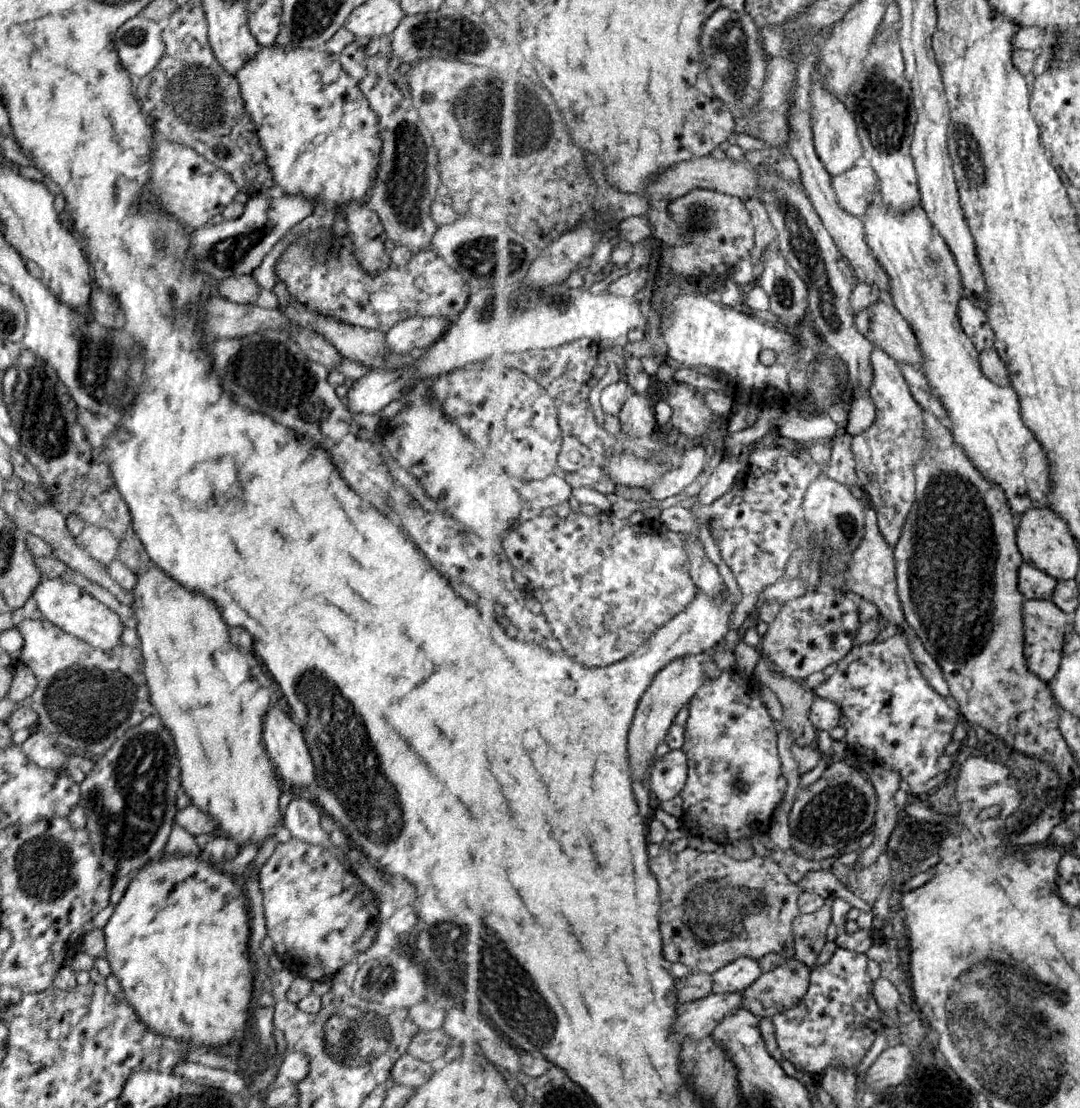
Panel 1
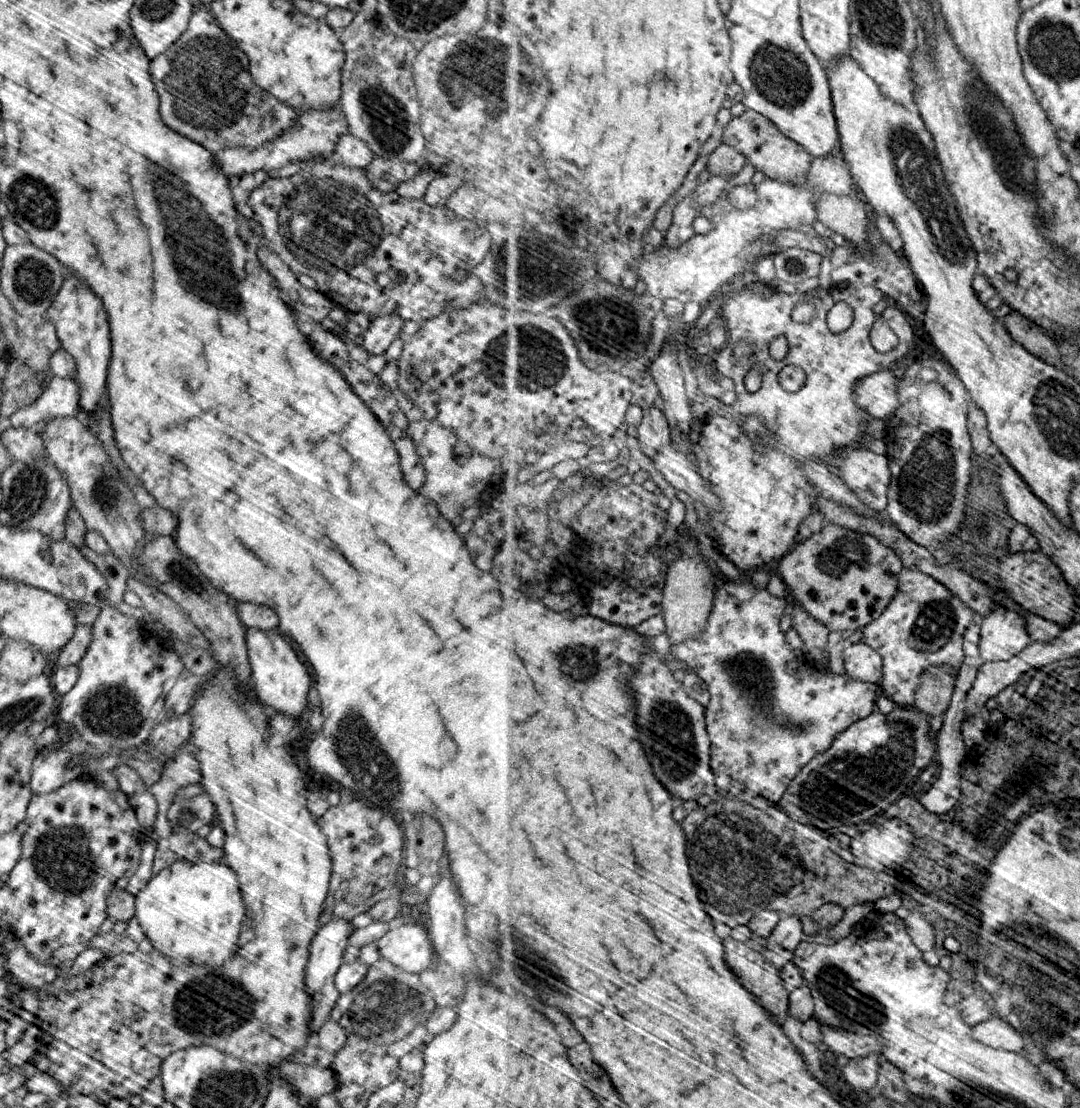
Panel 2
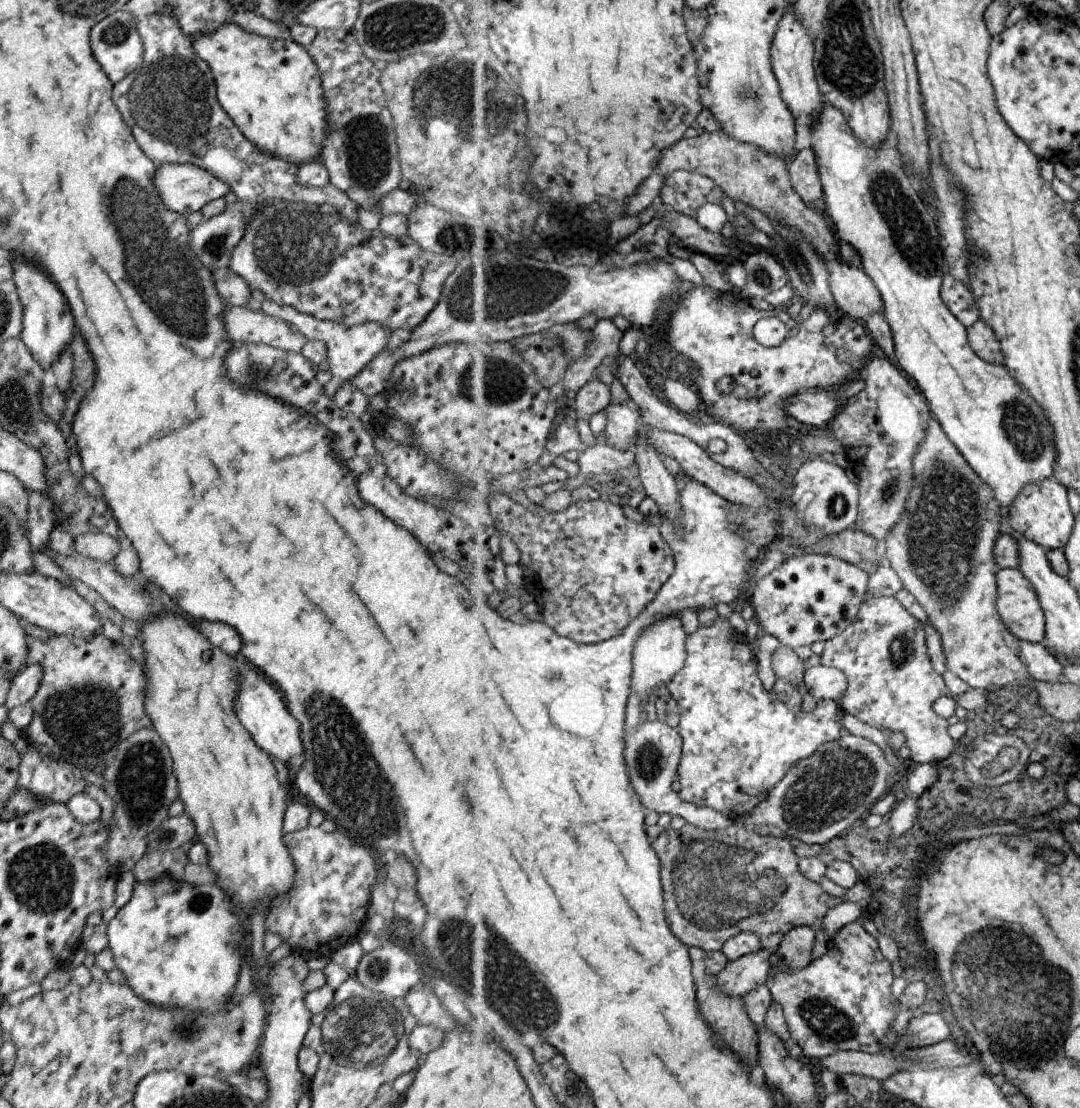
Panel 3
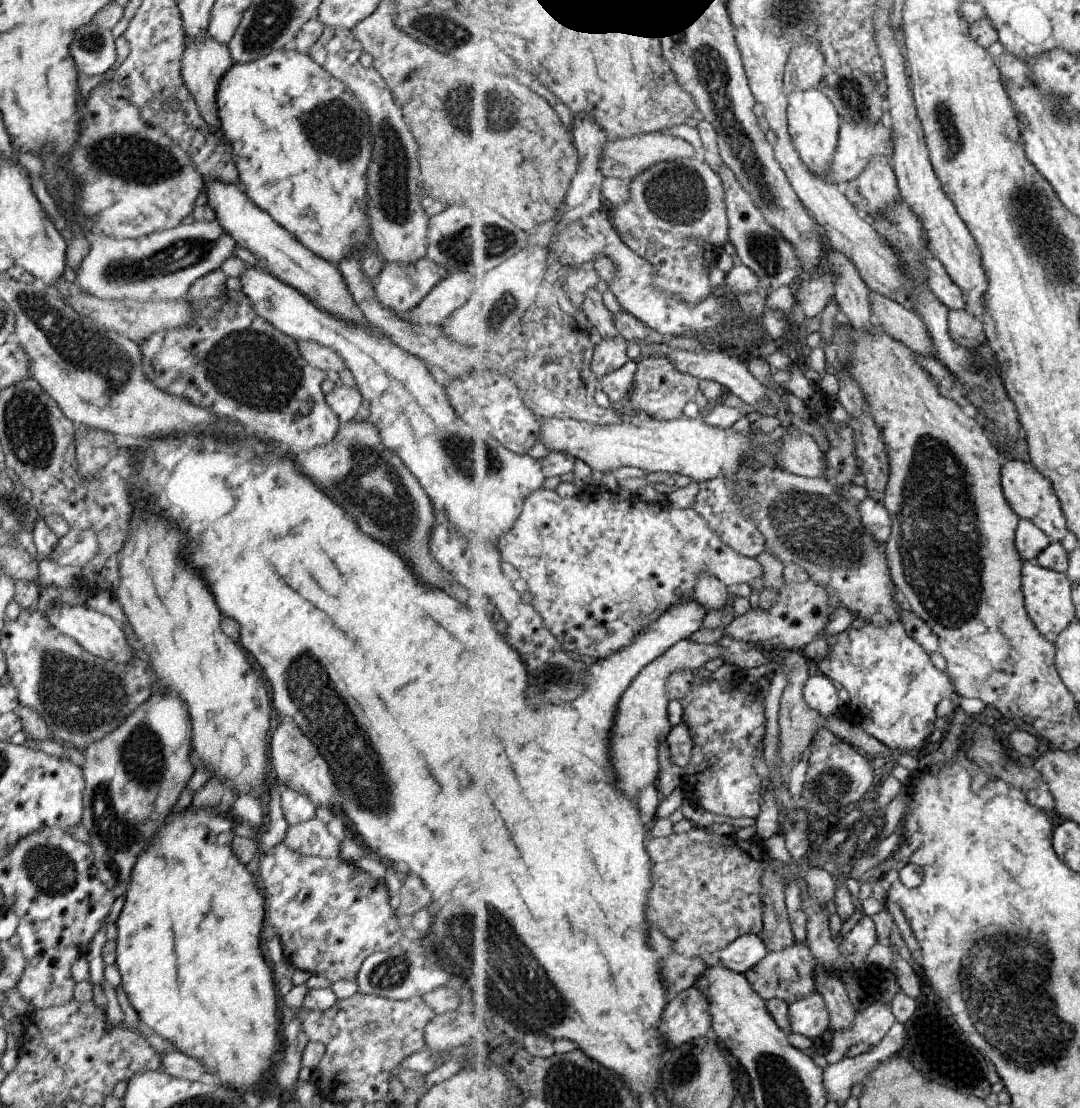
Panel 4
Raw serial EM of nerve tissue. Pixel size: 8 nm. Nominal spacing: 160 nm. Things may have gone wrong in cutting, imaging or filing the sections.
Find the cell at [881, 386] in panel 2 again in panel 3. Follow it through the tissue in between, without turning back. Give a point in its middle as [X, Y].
[810, 407]

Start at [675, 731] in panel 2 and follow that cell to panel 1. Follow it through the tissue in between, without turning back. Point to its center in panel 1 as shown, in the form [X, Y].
[669, 777]

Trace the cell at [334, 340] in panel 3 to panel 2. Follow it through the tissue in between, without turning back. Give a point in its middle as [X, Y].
[383, 331]

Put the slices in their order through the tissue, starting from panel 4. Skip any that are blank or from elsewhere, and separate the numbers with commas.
4, 1, 3, 2

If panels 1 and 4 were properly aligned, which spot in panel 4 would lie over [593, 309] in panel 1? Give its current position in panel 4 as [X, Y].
[571, 292]

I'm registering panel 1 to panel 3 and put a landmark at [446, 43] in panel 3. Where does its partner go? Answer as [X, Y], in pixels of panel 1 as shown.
[478, 55]

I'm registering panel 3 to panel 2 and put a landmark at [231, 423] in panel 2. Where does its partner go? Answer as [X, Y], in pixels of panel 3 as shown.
[199, 445]

